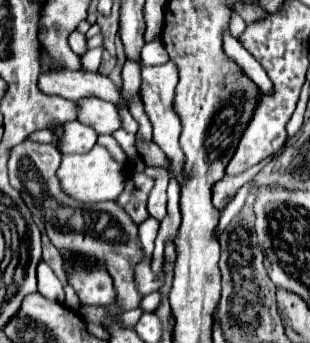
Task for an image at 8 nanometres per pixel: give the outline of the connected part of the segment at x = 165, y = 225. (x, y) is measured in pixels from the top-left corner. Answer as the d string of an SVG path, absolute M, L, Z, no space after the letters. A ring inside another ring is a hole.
M170 175L170 185L168 185L168 213L160 223L160 231L156 237L156 249L154 249L154 261L152 261L152 271L158 273L162 267L162 259L164 259L164 247L166 241L174 241L180 229L180 187L176 183L176 179L172 179Z

